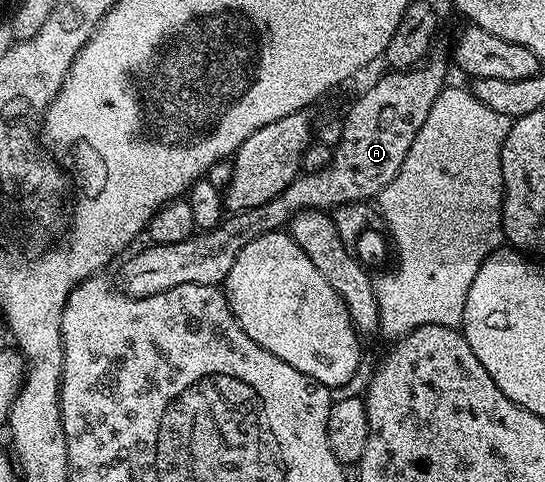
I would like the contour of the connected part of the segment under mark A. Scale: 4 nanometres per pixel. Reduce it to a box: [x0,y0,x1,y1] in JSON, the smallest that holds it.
[119,54,449,298]

